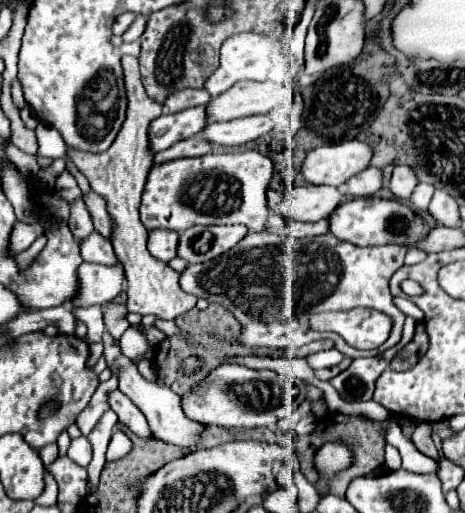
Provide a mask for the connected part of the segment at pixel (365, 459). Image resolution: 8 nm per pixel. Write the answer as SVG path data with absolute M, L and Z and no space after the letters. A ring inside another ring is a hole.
M327 413L325 417L319 419L319 425L317 429L311 433L311 435L305 435L305 437L297 437L297 449L299 453L303 455L303 461L309 463L309 469L305 471L305 477L307 481L315 487L317 481L319 481L319 471L315 469L313 465L313 457L317 453L317 449L321 445L325 445L325 441L347 441L347 445L351 445L351 451L355 453L355 461L349 469L345 469L343 473L335 473L335 477L329 479L329 489L327 493L323 495L337 495L337 497L345 497L345 489L349 485L351 479L355 477L361 477L361 475L367 475L369 471L373 471L375 467L381 467L385 463L385 451L383 445L385 445L385 439L381 437L381 428L372 423L367 423L359 417L349 417L349 415L341 415L341 413Z

